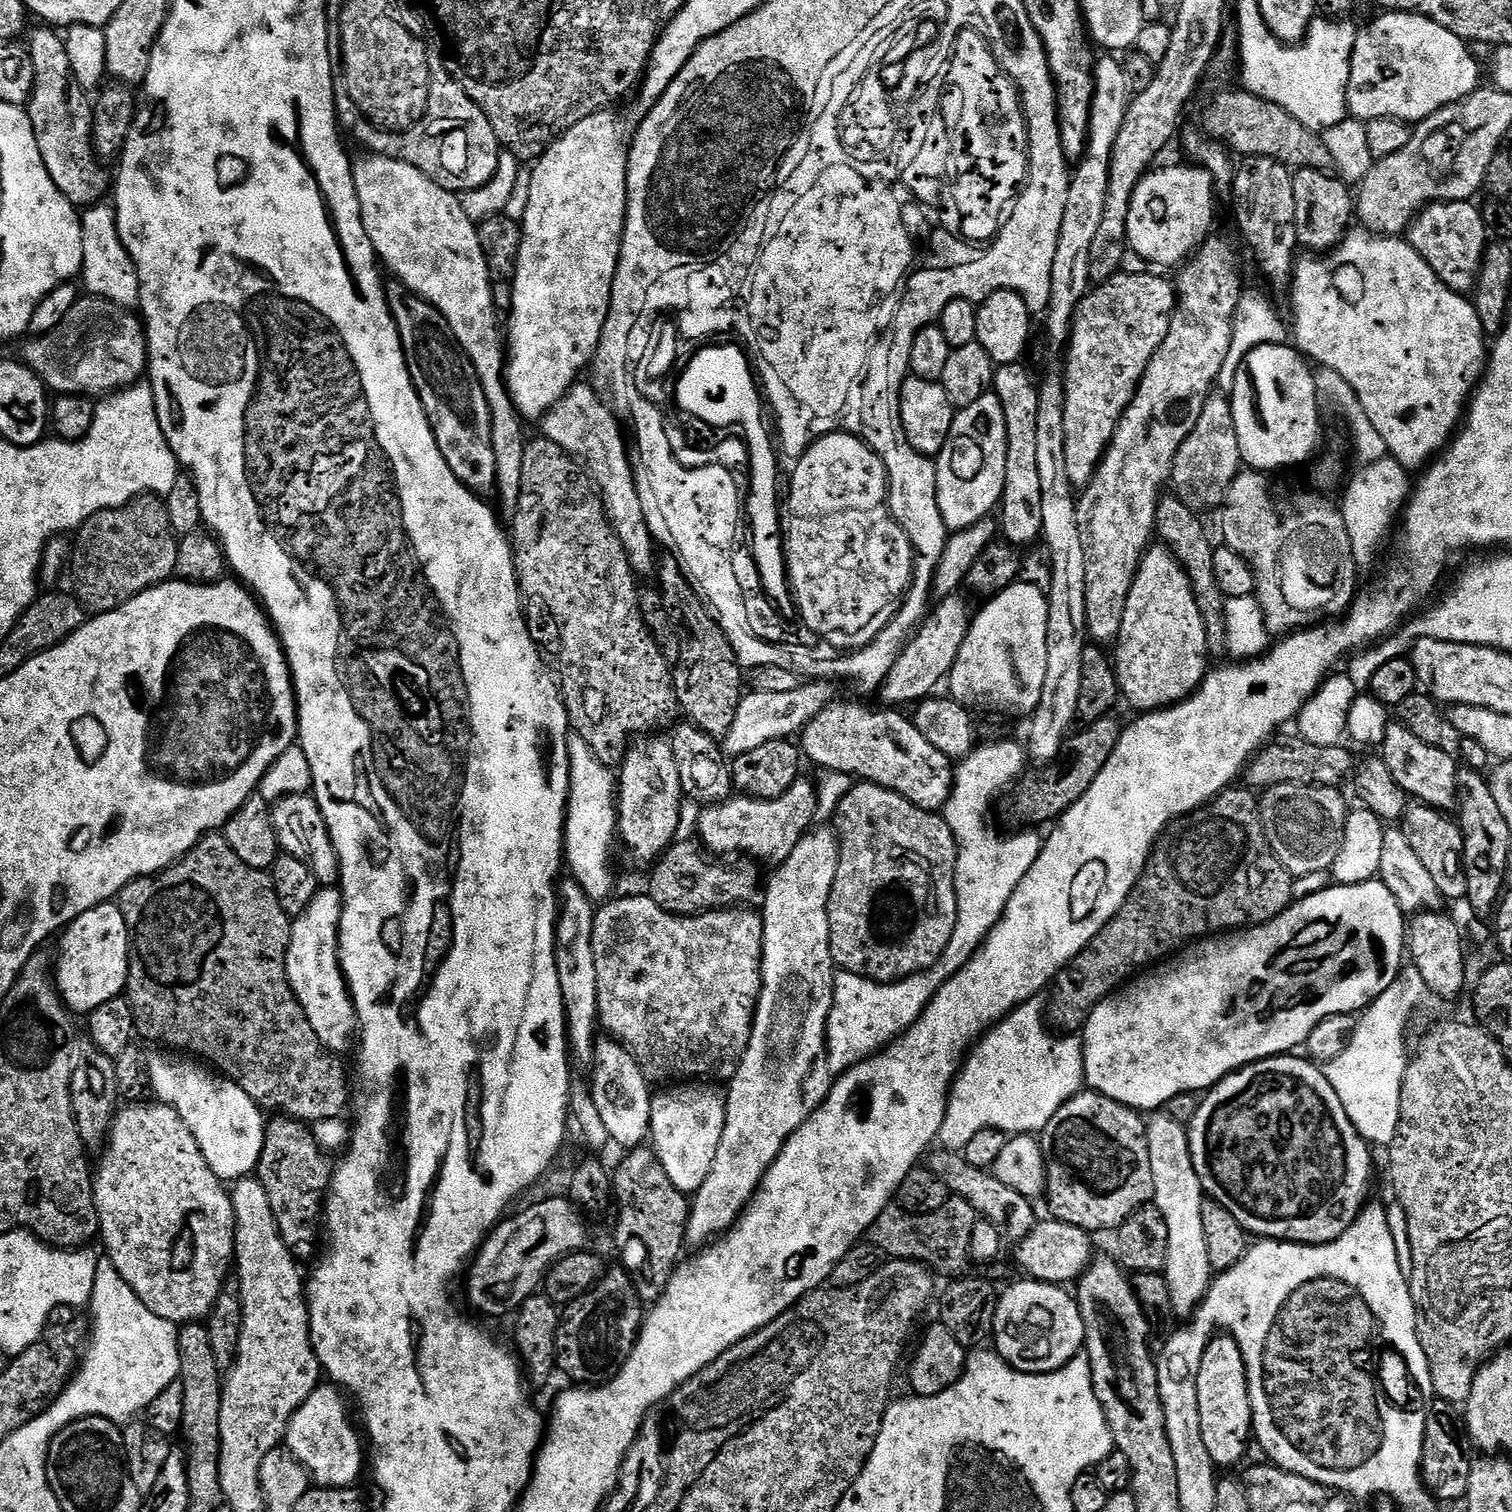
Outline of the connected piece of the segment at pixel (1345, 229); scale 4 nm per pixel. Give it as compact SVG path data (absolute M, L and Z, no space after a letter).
M1297 168L1292 172L1296 239L1309 253L1327 254L1338 247L1354 224L1354 192L1348 184L1328 172Z

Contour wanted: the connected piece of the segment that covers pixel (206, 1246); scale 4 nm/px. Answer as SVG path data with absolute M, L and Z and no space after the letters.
M149 1102L121 1107L113 1119L112 1131L108 1134L102 1155L104 1157L101 1158L100 1165L95 1165L94 1168L92 1193L96 1199L96 1213L100 1223L98 1236L101 1241L104 1239L104 1244L108 1247L107 1259L114 1262L114 1266L118 1270L118 1274L122 1274L126 1286L130 1286L130 1290L134 1290L134 1294L138 1294L138 1298L144 1303L146 1310L158 1314L158 1318L166 1318L177 1326L203 1321L212 1312L214 1302L221 1299L220 1291L224 1288L224 1279L228 1276L228 1268L230 1272L233 1267L236 1254L236 1215L229 1189L217 1178L214 1170L210 1170L206 1158L202 1158L202 1154L198 1150L198 1142L194 1138L194 1134L190 1134L186 1122L182 1122L179 1114L167 1104Z

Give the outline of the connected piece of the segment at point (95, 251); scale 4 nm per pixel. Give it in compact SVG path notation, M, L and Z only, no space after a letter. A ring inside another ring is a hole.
M101 202L83 209L80 217L82 226L82 266L79 279L84 280L83 291L89 296L101 296L103 300L113 300L121 308L129 310L137 307L140 299L138 270L118 238L116 209L111 203Z

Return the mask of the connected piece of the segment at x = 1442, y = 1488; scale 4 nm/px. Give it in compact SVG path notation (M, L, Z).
M1433 1399L1432 1403L1428 1405L1426 1414L1420 1477L1424 1479L1425 1488L1432 1493L1437 1501L1463 1501L1467 1497L1474 1463L1474 1456L1468 1453L1468 1448L1470 1449L1468 1427L1464 1424L1461 1409L1450 1401Z

